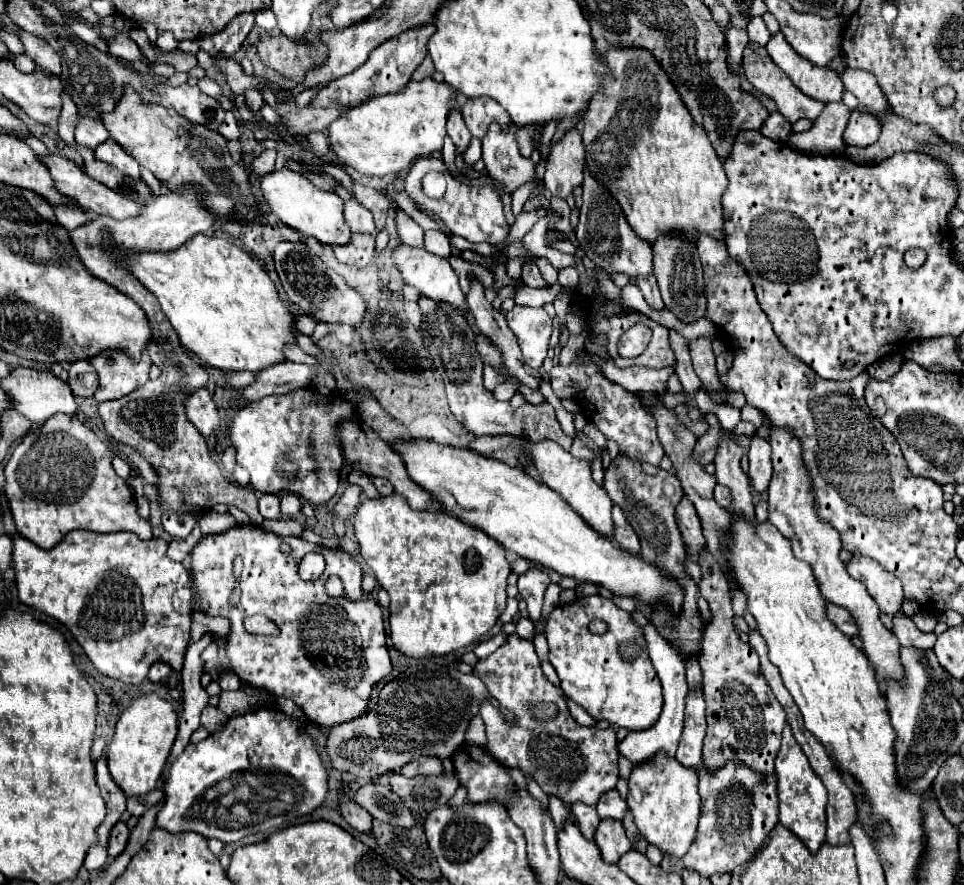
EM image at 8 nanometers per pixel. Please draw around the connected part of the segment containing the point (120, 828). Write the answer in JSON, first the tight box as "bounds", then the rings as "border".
{"bounds":[107,822,129,858],"border":[[[117,822],[111,828],[111,834],[109,834],[109,844],[107,844],[109,858],[115,858],[123,852],[123,848],[127,844],[127,838],[129,838],[129,828],[125,826],[125,822]]]}

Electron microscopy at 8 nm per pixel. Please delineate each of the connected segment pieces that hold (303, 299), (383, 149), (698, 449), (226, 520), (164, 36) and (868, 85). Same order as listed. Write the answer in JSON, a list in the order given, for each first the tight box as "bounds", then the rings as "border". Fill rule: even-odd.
[{"bounds":[275,242,365,328],"border":[[[283,242],[275,248],[275,268],[279,274],[279,280],[289,296],[289,302],[309,314],[311,318],[319,320],[319,322],[327,322],[327,324],[349,324],[353,328],[361,326],[363,316],[365,316],[365,300],[361,298],[361,294],[355,288],[349,288],[345,284],[345,280],[335,274],[331,268],[327,268],[321,258],[311,252],[305,244],[301,242]]]},{"bounds":[329,78,461,176],"border":[[[427,78],[421,82],[409,82],[409,86],[397,94],[385,94],[379,98],[371,98],[355,108],[343,112],[333,124],[329,124],[329,148],[331,152],[347,166],[367,176],[387,176],[395,172],[407,170],[417,158],[437,154],[443,148],[445,138],[445,122],[451,108],[461,110],[461,102],[457,100],[457,92],[447,84],[437,84]]]},{"bounds":[693,414,721,464],"border":[[[707,414],[705,416],[707,424],[709,424],[709,432],[705,436],[701,436],[693,448],[693,460],[697,464],[709,464],[715,454],[717,454],[717,434],[721,430],[719,420],[715,418],[715,414]]]},{"bounds":[201,510,237,534],"border":[[[209,510],[201,522],[201,534],[217,534],[217,532],[225,532],[229,528],[233,528],[237,522],[231,514],[217,514],[213,510]]]},{"bounds":[156,32,179,52],"border":[[[164,32],[158,35],[156,44],[162,51],[169,52],[178,48],[179,42],[171,32]]]},{"bounds":[841,68,889,118],"border":[[[847,68],[841,74],[843,86],[853,92],[861,104],[869,106],[877,116],[885,118],[889,104],[885,102],[885,94],[881,94],[881,88],[877,86],[877,80],[873,78],[873,74],[865,72],[865,70],[853,70]]]}]

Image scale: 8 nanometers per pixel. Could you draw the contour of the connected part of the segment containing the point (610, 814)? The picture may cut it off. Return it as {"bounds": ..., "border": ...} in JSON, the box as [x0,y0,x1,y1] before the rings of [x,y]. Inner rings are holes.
{"bounds":[595,788,627,820],"border":[[[613,788],[613,790],[607,790],[607,792],[599,798],[599,802],[597,802],[595,808],[597,808],[601,820],[605,820],[605,818],[623,820],[625,810],[627,810],[627,802],[619,796],[617,788]]]}

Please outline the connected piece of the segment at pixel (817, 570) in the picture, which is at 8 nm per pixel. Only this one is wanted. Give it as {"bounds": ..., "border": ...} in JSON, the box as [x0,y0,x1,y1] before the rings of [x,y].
{"bounds":[767,428,901,682],"border":[[[773,428],[769,442],[773,446],[773,478],[767,488],[769,522],[773,522],[773,526],[777,526],[777,530],[791,540],[797,558],[809,562],[821,586],[821,594],[829,602],[845,606],[857,618],[859,636],[863,638],[863,650],[869,662],[875,666],[877,680],[885,682],[889,678],[901,678],[901,666],[897,658],[897,650],[899,650],[897,638],[893,638],[893,632],[881,624],[879,608],[869,596],[869,592],[865,590],[865,586],[853,580],[847,574],[845,564],[839,560],[839,550],[841,550],[839,532],[829,522],[823,522],[817,516],[817,504],[813,502],[815,500],[813,480],[809,478],[809,470],[803,464],[801,440],[797,440],[797,436],[791,434],[789,428]]]}

